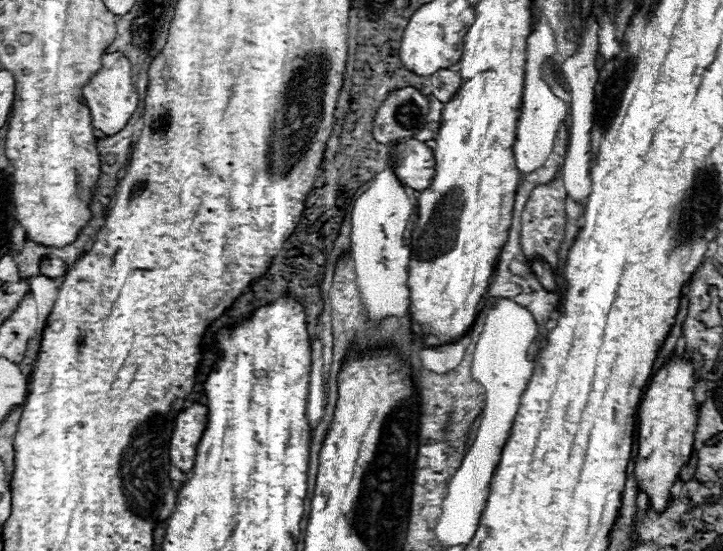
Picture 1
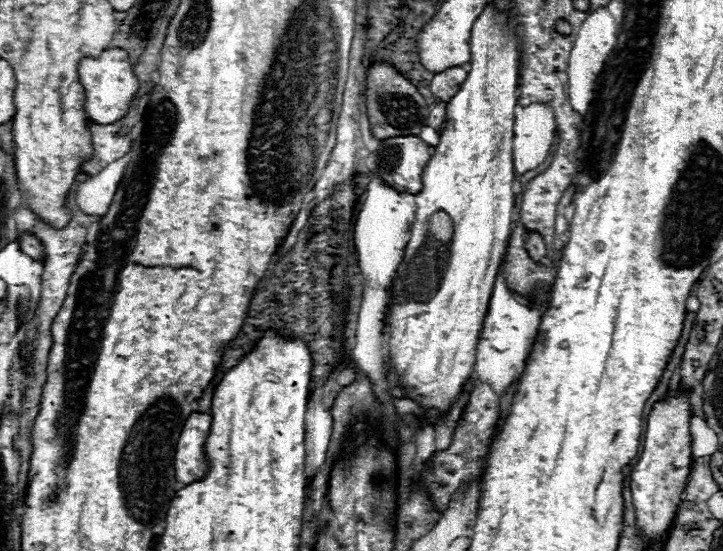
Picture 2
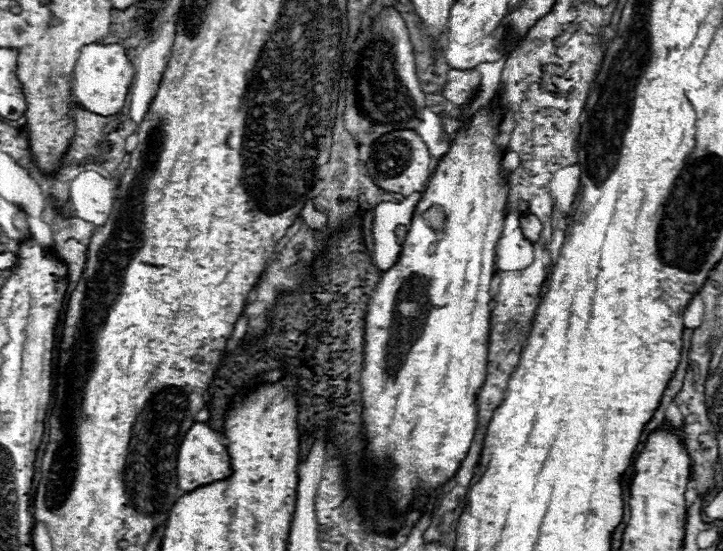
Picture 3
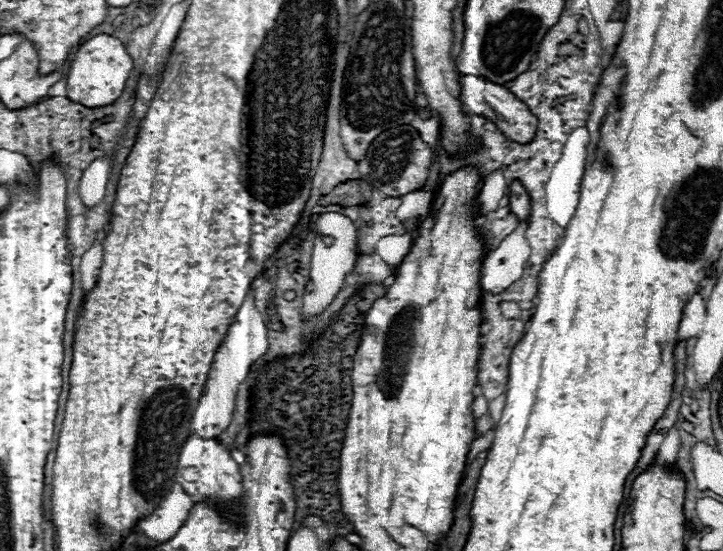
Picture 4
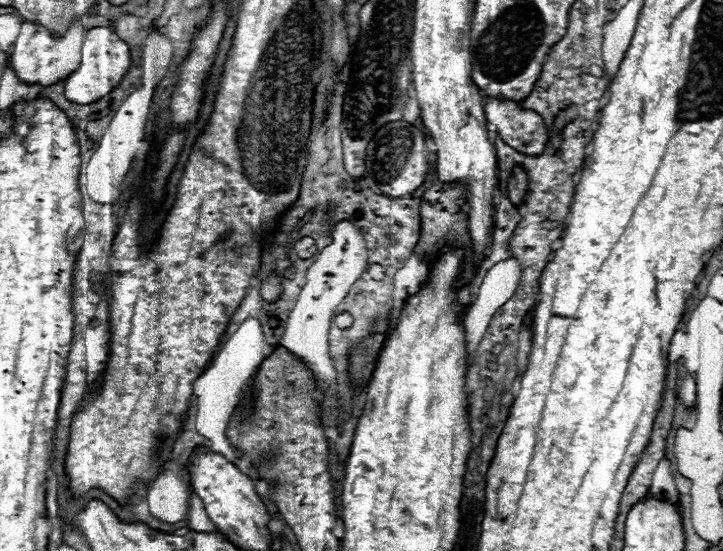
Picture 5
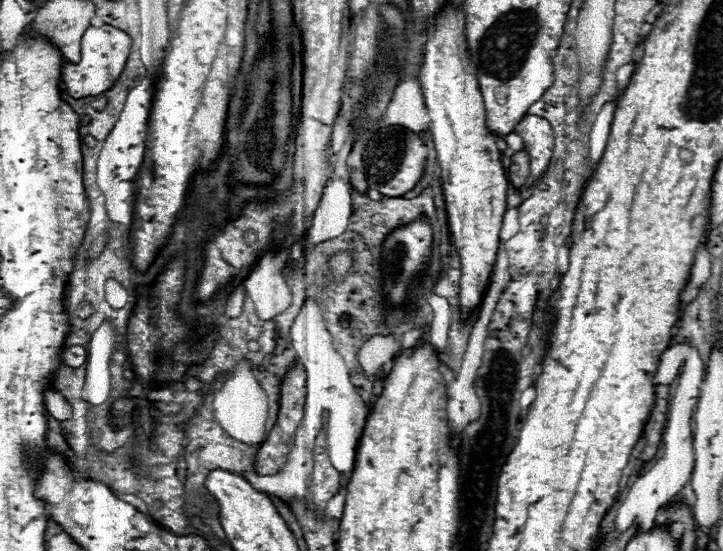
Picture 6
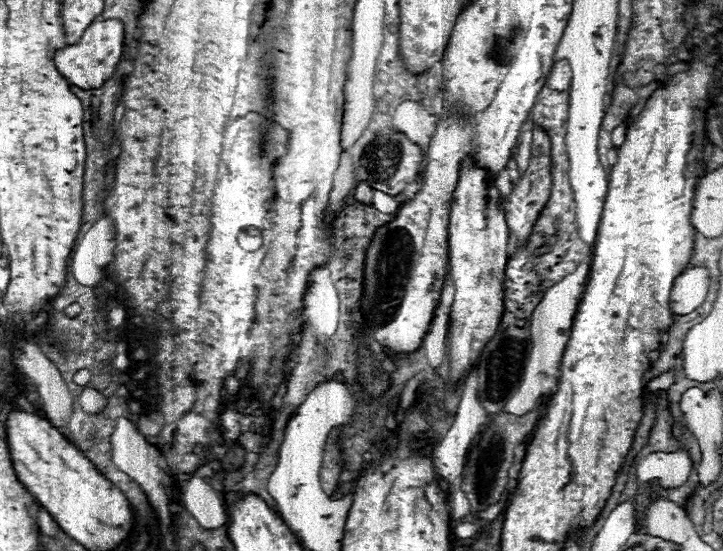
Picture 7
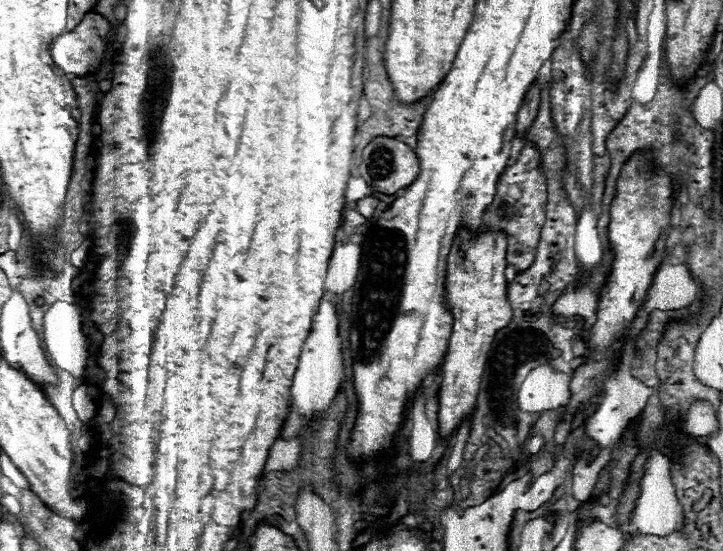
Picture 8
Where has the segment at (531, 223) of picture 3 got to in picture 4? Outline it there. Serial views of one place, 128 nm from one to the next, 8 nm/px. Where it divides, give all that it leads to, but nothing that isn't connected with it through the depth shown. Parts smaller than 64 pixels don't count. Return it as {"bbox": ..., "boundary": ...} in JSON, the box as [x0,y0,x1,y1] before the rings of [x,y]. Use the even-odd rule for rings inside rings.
{"bbox":[510,182,530,222],"boundary":[[[520,182],[510,186],[510,208],[522,222],[530,222],[530,196]]]}

